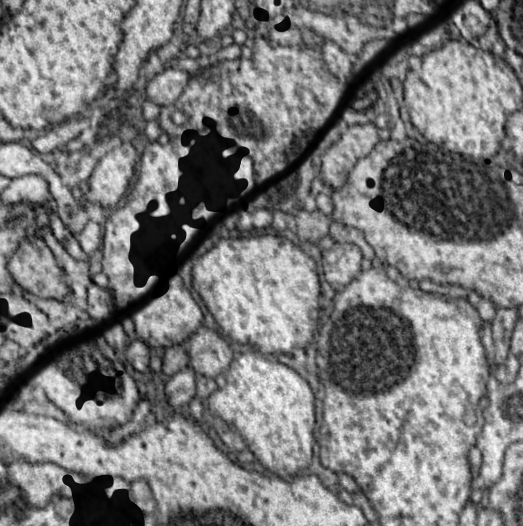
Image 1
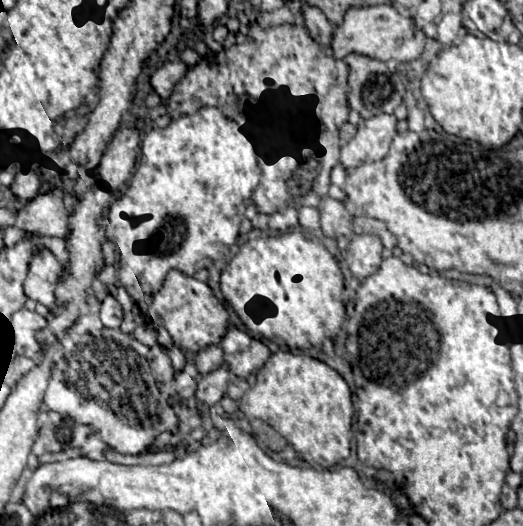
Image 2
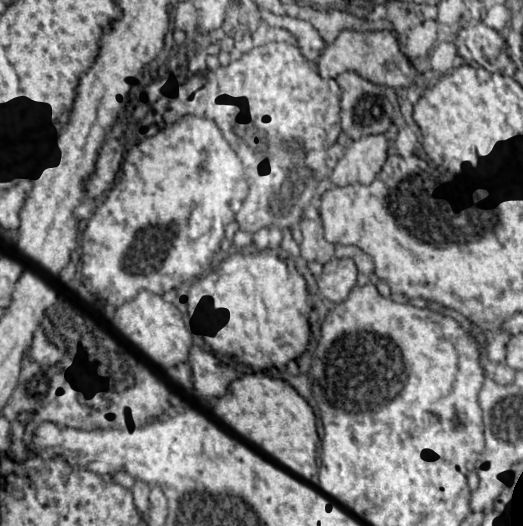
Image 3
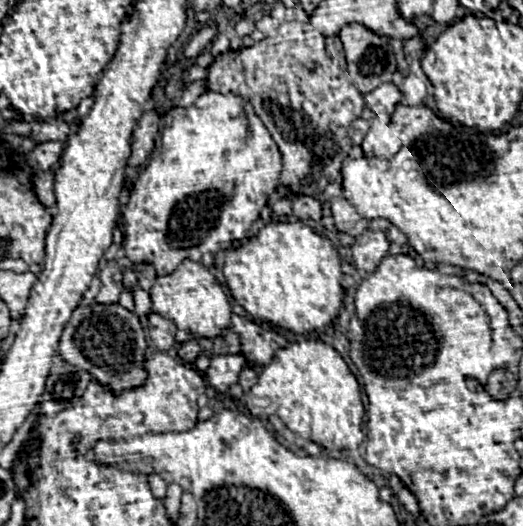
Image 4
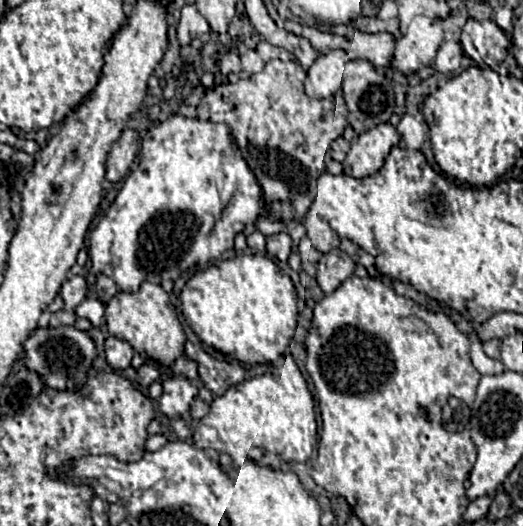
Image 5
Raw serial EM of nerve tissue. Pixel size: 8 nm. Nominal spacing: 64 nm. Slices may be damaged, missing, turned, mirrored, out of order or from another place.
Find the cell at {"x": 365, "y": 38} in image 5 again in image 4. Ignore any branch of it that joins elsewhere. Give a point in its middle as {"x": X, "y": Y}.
{"x": 377, "y": 9}

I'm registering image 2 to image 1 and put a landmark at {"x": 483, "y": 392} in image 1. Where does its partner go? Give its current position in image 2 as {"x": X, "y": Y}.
{"x": 514, "y": 372}

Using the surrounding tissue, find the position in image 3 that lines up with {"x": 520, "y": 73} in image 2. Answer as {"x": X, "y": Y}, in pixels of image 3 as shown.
{"x": 512, "y": 106}

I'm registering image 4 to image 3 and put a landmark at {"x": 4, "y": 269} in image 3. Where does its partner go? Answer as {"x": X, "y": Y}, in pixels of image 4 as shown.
{"x": 17, "y": 285}

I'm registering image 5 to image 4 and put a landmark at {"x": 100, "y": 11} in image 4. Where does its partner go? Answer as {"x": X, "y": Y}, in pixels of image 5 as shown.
{"x": 87, "y": 30}

